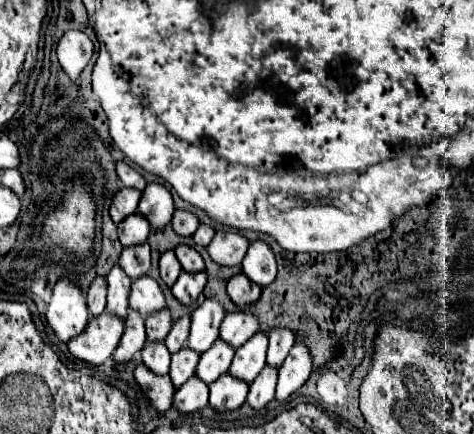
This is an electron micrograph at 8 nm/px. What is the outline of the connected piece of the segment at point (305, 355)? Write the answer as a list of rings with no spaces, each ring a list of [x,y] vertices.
[[[295,343],[289,351],[287,359],[279,367],[279,383],[277,383],[277,399],[285,401],[291,393],[295,393],[311,375],[313,359],[311,351],[305,343]]]

